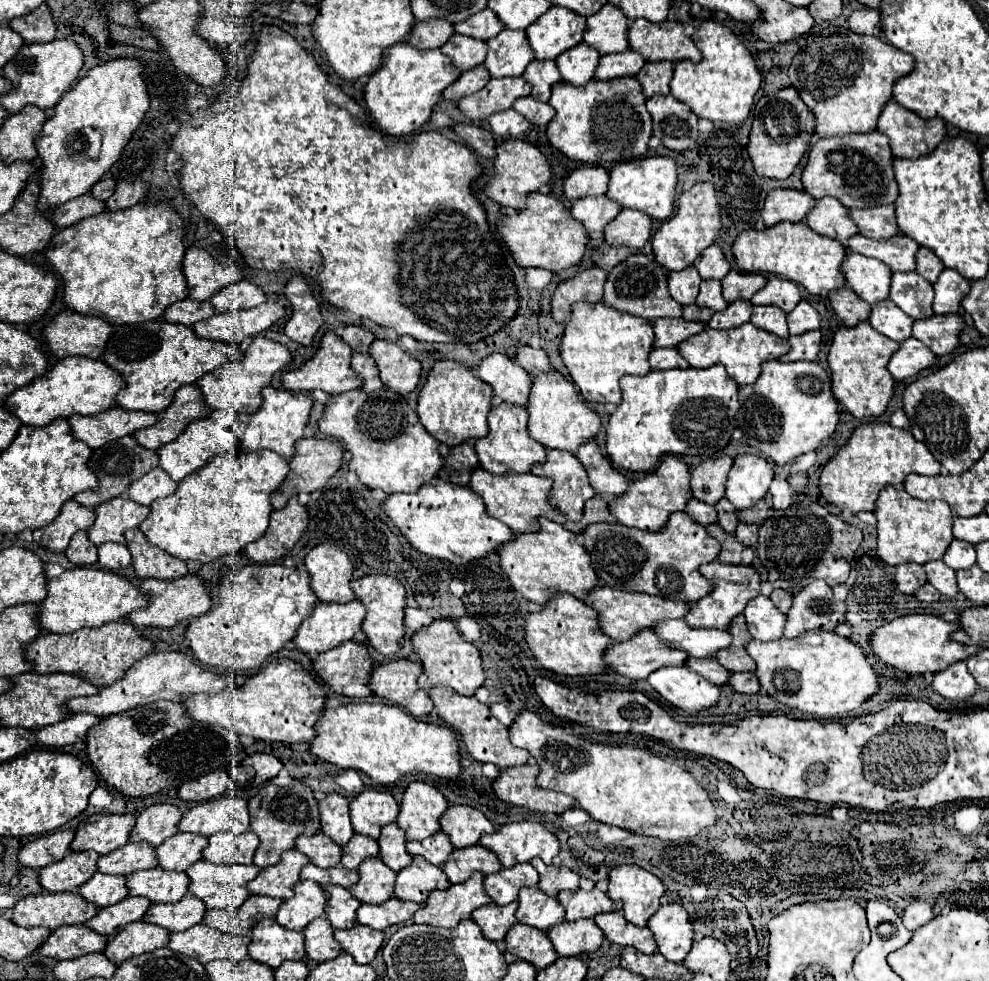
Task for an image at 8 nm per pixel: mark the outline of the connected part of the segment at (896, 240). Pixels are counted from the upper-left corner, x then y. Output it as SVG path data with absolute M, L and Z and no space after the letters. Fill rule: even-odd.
M853 235L847 247L853 253L873 257L873 259L887 263L891 271L915 271L915 255L917 255L919 245L907 235L897 235L887 241Z

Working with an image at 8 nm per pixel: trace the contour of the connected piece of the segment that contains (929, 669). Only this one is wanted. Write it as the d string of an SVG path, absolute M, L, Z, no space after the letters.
M905 615L883 627L879 627L871 637L871 649L877 659L905 673L939 673L957 661L967 661L971 657L969 649L951 639L951 633L959 631L959 623L943 621L935 615Z

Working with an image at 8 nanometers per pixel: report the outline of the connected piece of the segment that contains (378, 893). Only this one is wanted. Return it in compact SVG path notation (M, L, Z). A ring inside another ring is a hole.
M371 857L359 865L359 881L349 889L361 903L383 903L393 897L393 881L397 873L379 857Z

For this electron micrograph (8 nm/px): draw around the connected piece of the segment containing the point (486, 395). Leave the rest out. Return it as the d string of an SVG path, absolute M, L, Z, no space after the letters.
M437 361L427 375L427 383L419 393L417 415L421 425L439 443L457 447L463 441L479 439L487 435L487 413L491 409L491 387L473 375L471 369L457 361Z

